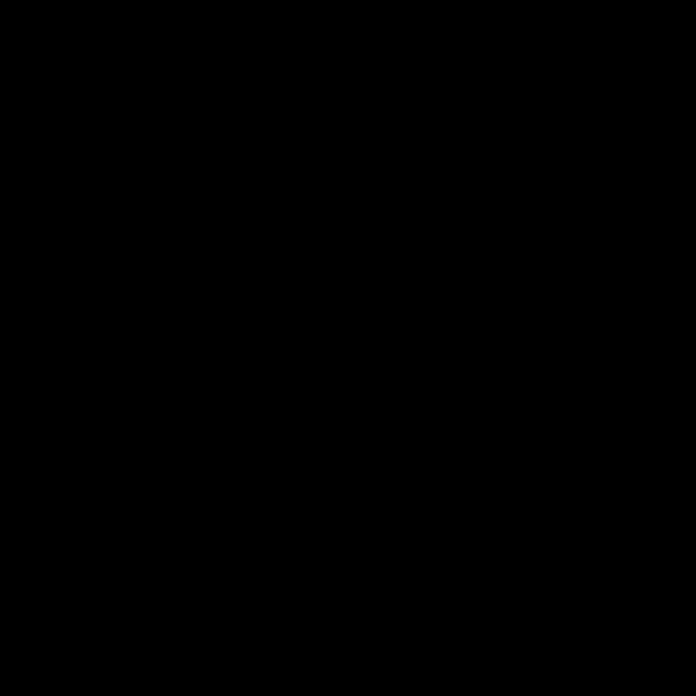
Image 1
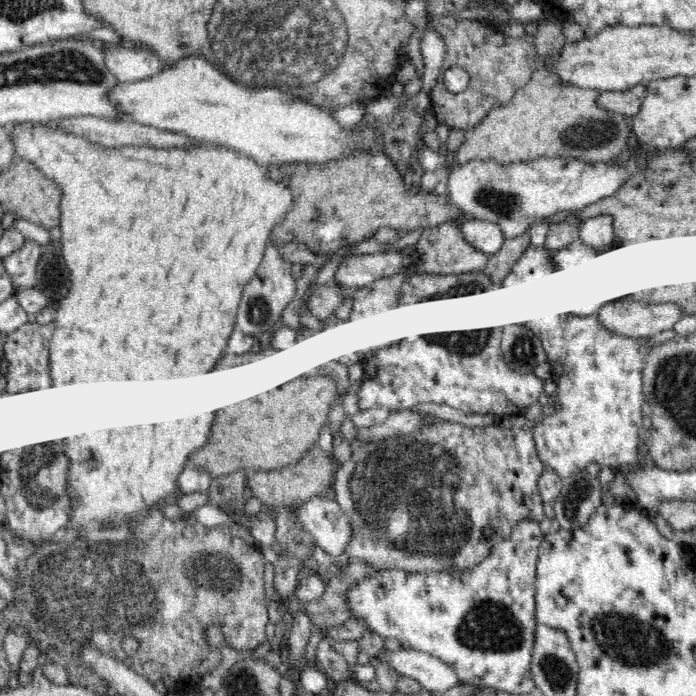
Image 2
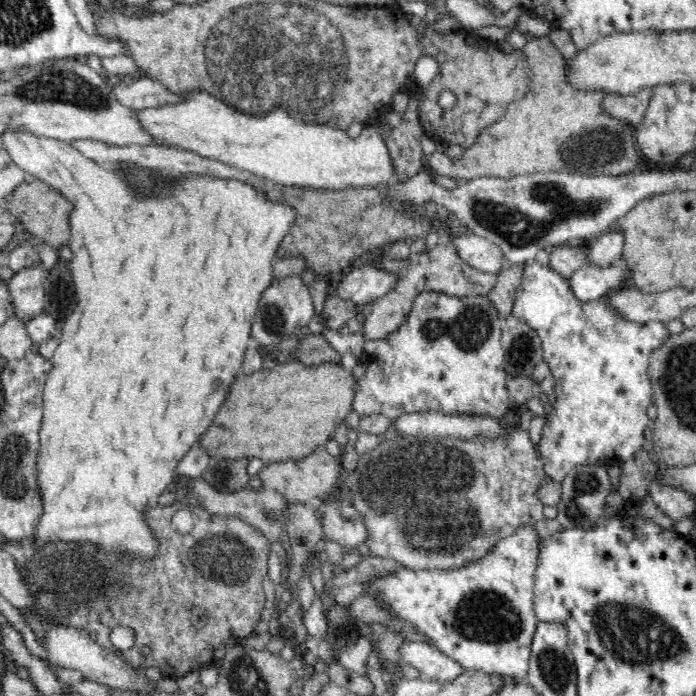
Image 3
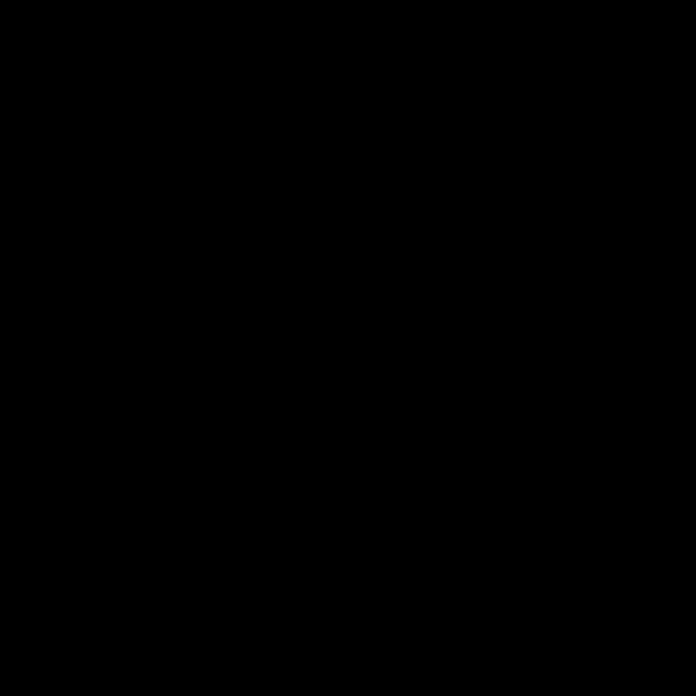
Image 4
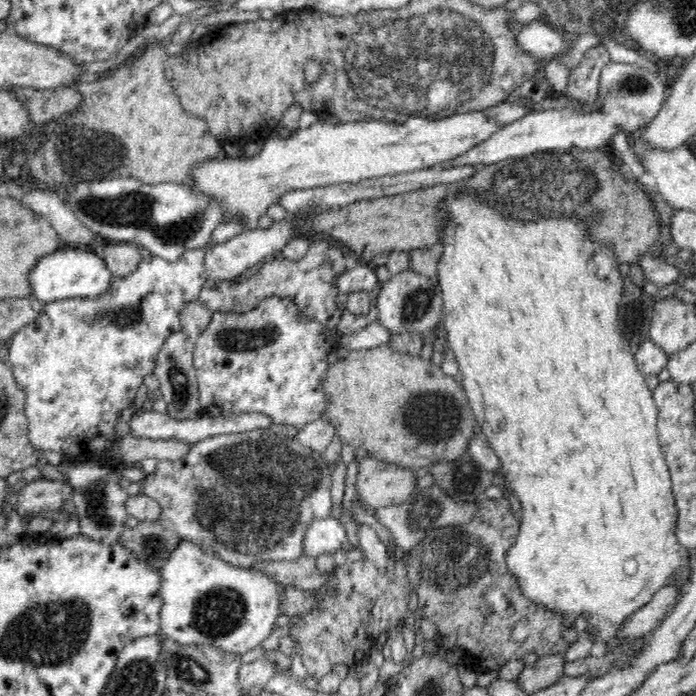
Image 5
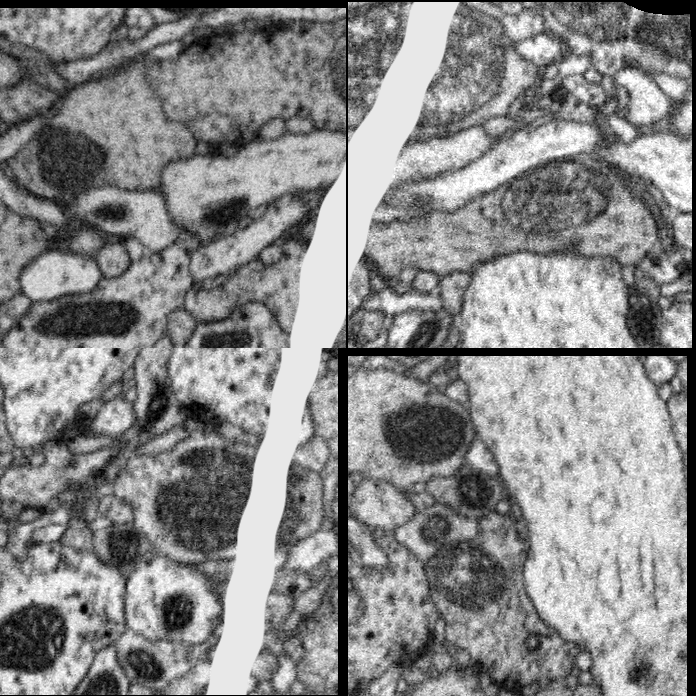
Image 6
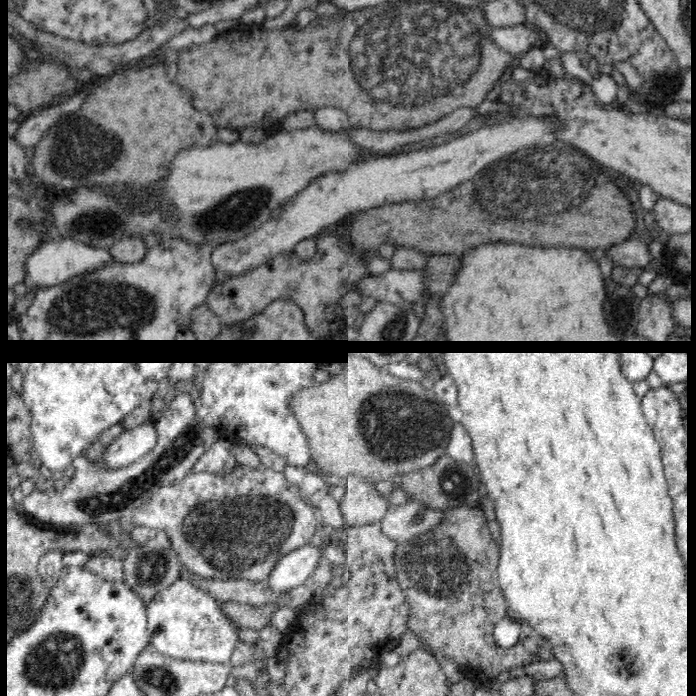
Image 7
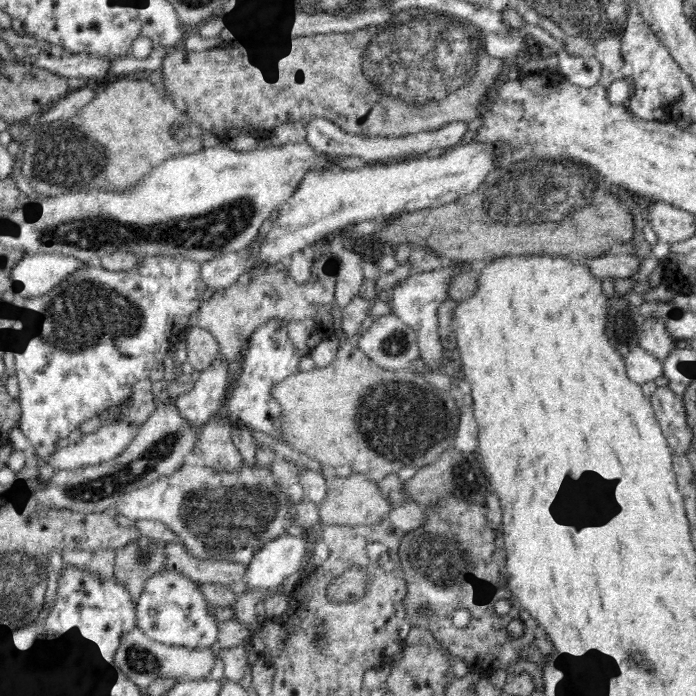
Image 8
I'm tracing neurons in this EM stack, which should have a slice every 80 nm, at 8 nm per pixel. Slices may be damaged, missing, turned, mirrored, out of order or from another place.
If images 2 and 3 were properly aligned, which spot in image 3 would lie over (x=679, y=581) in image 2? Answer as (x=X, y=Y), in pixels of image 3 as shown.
(x=676, y=571)

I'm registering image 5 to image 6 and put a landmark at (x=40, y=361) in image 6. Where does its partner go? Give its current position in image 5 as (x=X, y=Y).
(x=55, y=373)

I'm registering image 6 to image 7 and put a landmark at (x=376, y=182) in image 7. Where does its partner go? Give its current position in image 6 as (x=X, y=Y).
(x=404, y=200)

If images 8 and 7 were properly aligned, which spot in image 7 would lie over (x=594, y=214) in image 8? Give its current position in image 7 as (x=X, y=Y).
(x=589, y=206)

